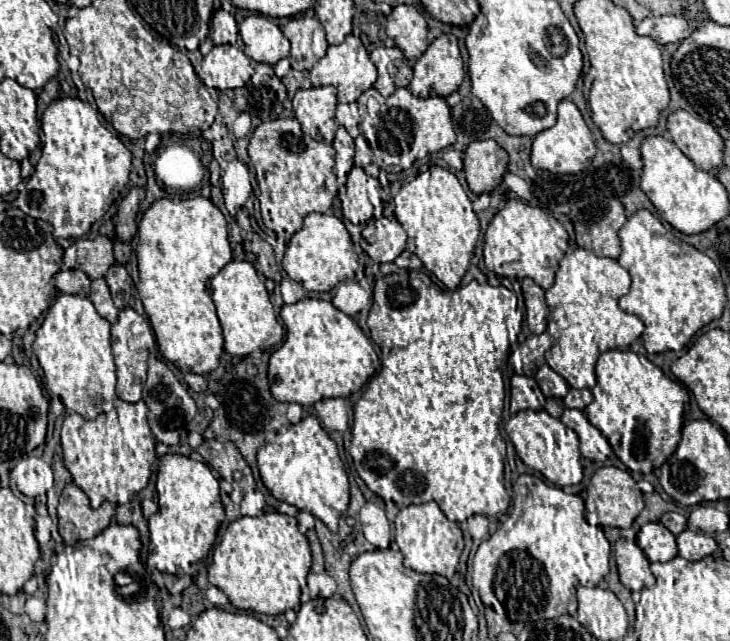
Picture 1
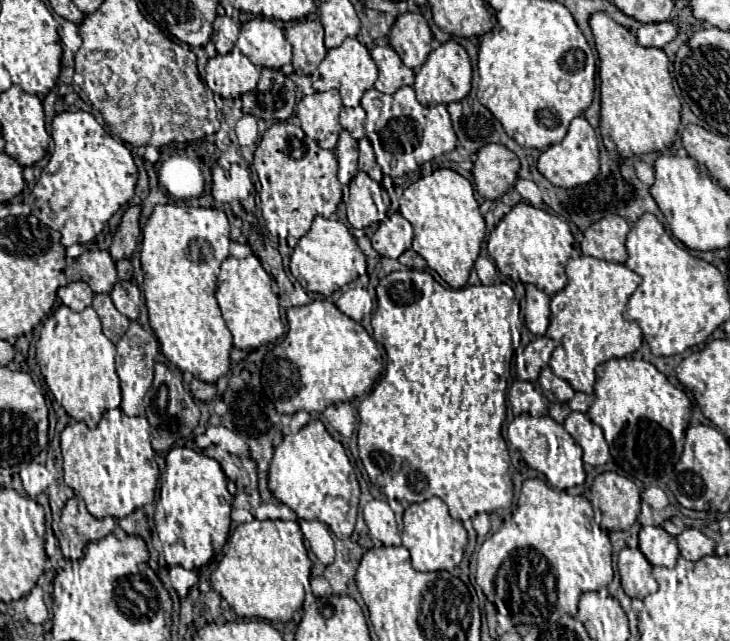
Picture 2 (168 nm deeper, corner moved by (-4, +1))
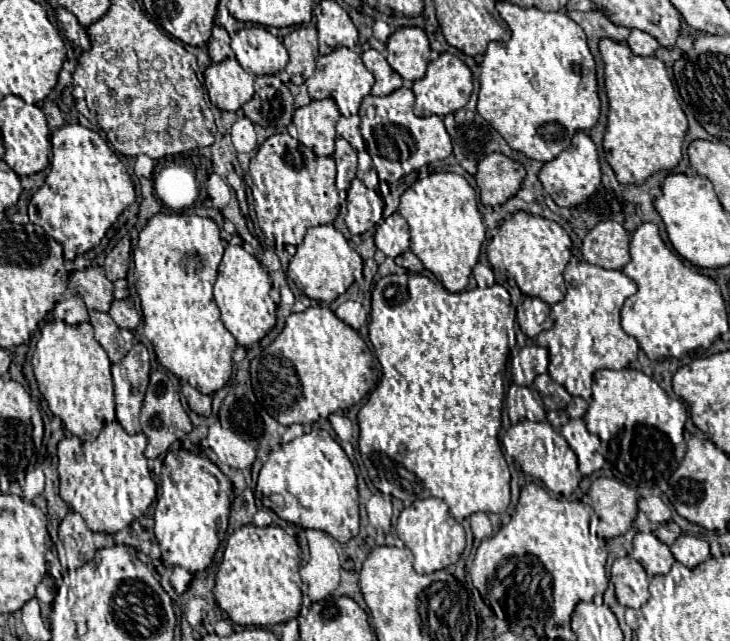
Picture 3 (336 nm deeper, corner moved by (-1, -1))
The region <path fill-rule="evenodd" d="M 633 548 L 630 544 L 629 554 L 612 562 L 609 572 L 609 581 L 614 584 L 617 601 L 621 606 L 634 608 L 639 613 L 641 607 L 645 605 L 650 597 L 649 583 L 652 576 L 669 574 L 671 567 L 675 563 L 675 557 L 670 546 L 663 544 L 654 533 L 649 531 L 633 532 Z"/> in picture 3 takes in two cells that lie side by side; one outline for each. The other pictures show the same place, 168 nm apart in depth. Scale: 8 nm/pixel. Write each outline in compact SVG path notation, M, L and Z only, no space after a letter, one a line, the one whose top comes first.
M635 531L633 534L635 538L633 548L630 544L629 555L643 566L647 577L669 574L675 563L670 546L663 544L651 531Z
M630 555L612 562L609 581L614 584L617 601L621 606L634 608L639 613L650 597L650 579L639 562Z

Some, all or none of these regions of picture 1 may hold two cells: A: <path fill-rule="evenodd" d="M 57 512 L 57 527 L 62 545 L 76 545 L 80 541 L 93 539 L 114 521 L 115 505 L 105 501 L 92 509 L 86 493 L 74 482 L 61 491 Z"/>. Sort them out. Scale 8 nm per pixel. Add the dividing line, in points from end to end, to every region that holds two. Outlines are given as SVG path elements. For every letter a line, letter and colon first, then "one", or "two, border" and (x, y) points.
A: one

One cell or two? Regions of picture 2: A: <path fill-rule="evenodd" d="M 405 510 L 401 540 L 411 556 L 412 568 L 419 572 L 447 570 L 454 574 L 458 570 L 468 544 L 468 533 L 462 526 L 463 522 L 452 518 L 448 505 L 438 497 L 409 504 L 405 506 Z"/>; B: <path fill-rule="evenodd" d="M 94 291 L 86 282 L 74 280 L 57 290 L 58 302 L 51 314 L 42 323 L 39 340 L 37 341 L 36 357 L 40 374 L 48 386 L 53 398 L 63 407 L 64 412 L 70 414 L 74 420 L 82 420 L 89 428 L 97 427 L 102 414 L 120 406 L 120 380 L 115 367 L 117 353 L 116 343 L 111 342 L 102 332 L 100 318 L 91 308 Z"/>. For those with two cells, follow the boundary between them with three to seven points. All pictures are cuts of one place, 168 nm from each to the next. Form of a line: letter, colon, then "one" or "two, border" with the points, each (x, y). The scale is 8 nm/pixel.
A: one
B: two, border (62, 304), (64, 303), (75, 310), (90, 307)

